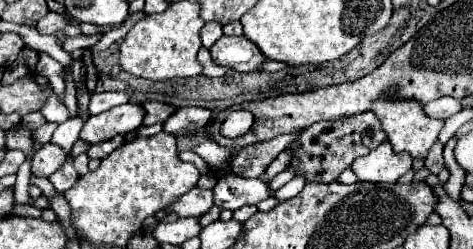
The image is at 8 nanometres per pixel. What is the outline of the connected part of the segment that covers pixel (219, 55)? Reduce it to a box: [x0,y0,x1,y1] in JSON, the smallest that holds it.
[211,37,265,73]

